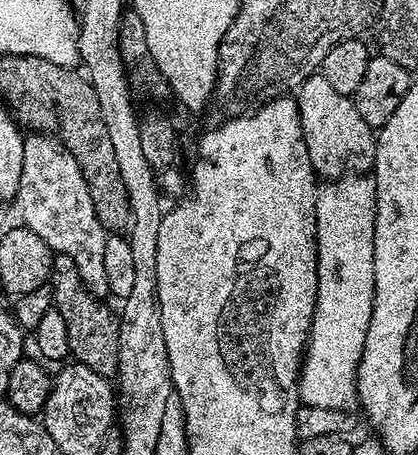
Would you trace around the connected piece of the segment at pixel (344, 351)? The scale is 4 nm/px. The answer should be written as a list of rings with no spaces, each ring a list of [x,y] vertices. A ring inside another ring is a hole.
[[[346,173],[333,181],[319,186],[316,197],[316,233],[318,234],[318,288],[314,316],[310,322],[310,333],[306,337],[306,354],[302,356],[302,371],[298,375],[298,398],[301,406],[315,407],[318,411],[350,411],[359,406],[358,402],[358,366],[364,353],[364,337],[368,337],[368,325],[372,321],[374,304],[374,226],[376,225],[376,197],[374,180],[366,173]]]

